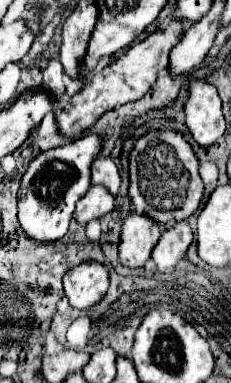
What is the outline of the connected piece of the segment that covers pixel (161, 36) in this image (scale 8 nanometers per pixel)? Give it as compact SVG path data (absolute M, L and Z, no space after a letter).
M171 20L165 30L157 30L155 34L147 36L143 42L133 44L123 56L119 56L109 66L105 66L101 72L93 74L89 82L71 98L71 102L57 110L59 132L65 136L79 136L81 132L89 130L101 114L113 110L115 106L139 100L155 84L157 72L167 68L169 52L181 40L181 36L183 36L181 24Z

